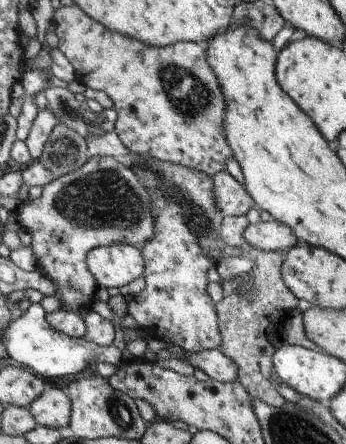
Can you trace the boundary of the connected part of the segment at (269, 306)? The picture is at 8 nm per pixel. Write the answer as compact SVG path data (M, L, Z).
M223 216L223 222L219 229L219 236L224 245L238 247L242 251L243 257L254 261L254 267L248 272L251 276L251 288L248 288L247 292L240 292L240 280L221 281L224 295L218 303L215 303L219 334L221 335L221 342L217 348L236 364L237 379L254 400L278 407L286 401L282 399L279 391L271 383L267 373L273 367L273 355L280 344L280 324L290 315L288 311L294 308L305 311L311 305L306 300L299 300L286 287L281 272L285 253L278 250L264 251L250 245L244 239L243 233L249 225L246 216Z

